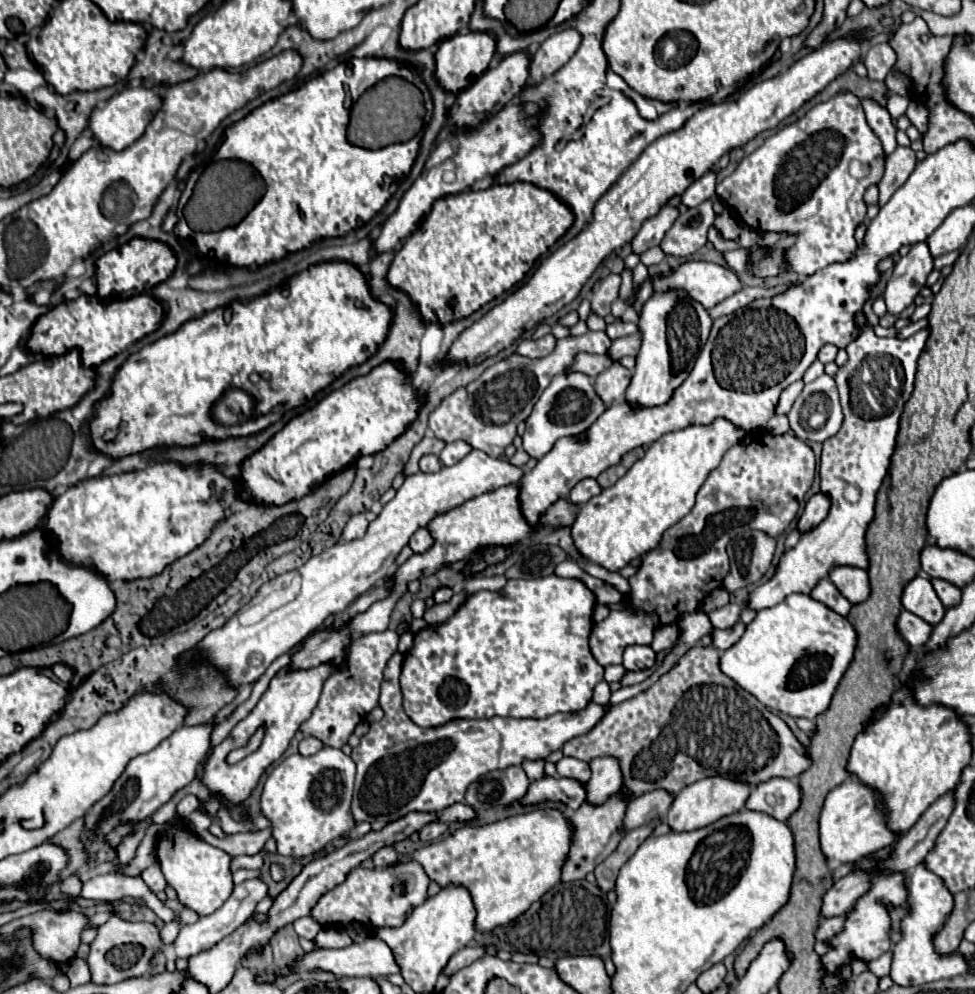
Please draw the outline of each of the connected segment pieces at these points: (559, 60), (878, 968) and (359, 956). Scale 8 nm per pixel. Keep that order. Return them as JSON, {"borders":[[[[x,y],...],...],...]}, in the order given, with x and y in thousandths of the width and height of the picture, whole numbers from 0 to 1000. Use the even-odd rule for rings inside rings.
{"borders":[[[[578,30],[564,36],[544,58],[542,87],[552,87],[560,76],[572,72],[593,50],[595,34],[591,30]]],[[[909,958],[901,966],[894,966],[890,972],[892,972],[892,978],[896,978],[901,984],[905,984],[905,982],[909,982],[913,978],[911,976],[913,970],[915,970],[915,958]]],[[[375,944],[349,956],[326,956],[304,966],[304,974],[336,976],[345,982],[400,982],[408,978],[408,968],[400,952],[388,944]]]]}

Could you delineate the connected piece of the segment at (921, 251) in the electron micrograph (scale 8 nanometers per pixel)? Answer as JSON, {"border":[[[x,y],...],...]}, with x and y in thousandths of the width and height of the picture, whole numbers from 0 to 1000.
{"border":[[[950,243],[937,245],[935,252],[919,264],[917,276],[911,282],[907,294],[911,316],[921,318],[927,310],[931,310],[937,304],[937,298],[948,290],[956,270],[958,262],[952,254]]]}

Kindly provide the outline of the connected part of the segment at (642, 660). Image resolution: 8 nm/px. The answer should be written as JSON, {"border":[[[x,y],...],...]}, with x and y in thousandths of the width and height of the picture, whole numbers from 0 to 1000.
{"border":[[[646,650],[640,654],[640,664],[638,670],[646,676],[654,674],[665,674],[673,666],[673,656],[667,650]]]}

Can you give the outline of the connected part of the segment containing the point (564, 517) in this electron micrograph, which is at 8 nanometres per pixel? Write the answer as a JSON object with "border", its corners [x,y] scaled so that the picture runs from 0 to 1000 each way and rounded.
{"border":[[[572,503],[558,519],[556,519],[556,531],[560,529],[585,529],[591,517],[587,511],[583,511],[581,503]]]}

